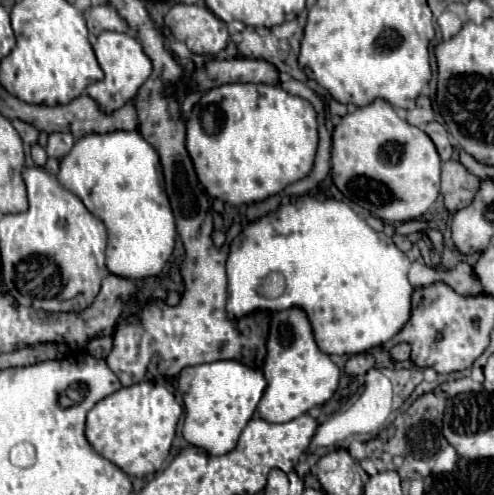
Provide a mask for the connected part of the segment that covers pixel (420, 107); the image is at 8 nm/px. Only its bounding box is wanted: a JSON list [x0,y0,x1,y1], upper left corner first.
[406,95,432,127]

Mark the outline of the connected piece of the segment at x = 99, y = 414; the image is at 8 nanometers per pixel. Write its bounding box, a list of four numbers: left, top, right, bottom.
[86,383,182,477]

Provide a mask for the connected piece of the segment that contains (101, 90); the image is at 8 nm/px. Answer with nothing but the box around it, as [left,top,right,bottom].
[86,31,152,111]

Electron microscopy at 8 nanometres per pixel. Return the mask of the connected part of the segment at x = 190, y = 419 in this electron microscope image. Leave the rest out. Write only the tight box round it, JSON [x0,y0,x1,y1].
[178,361,266,455]

